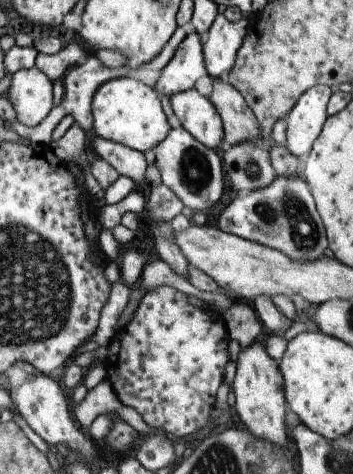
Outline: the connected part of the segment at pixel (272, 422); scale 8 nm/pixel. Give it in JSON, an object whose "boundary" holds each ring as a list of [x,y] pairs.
{"boundary":[[[255,340],[252,341],[245,349],[239,350],[231,389],[235,396],[234,412],[247,432],[257,439],[285,448],[287,433],[287,428],[284,427],[285,396],[283,376],[278,365],[277,361],[266,354],[264,346]]]}

